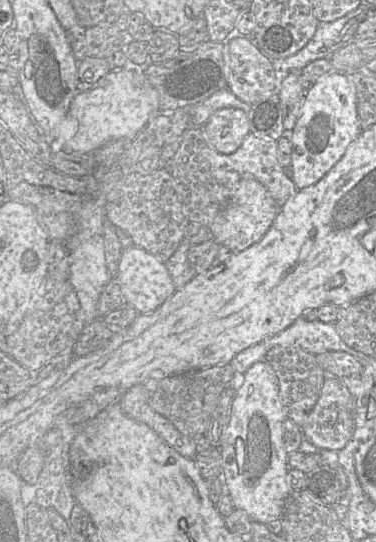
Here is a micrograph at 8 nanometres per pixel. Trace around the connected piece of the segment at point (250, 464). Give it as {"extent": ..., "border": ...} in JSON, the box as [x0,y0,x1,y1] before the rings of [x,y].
{"extent":[219,360,292,524],"border":[[[265,360],[254,363],[244,373],[244,382],[235,393],[219,449],[222,472],[235,508],[244,510],[251,520],[264,524],[281,518],[286,499],[292,492],[287,477],[291,468],[288,466],[288,453],[283,441],[283,423],[286,418],[274,370]]]}

